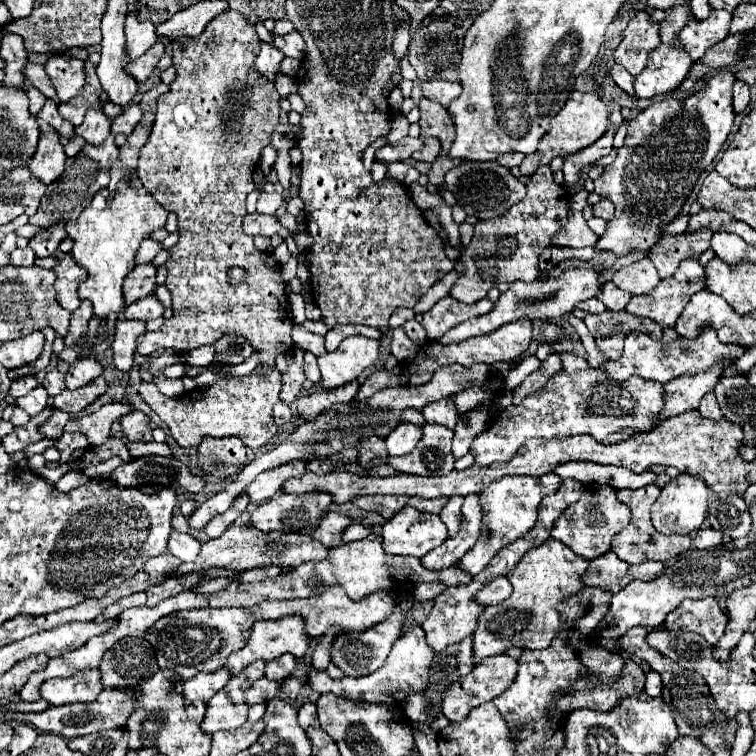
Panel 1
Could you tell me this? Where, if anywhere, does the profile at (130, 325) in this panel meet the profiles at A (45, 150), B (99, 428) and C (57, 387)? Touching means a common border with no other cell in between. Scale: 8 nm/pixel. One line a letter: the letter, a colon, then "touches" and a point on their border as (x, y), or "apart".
A: apart
B: apart
C: apart

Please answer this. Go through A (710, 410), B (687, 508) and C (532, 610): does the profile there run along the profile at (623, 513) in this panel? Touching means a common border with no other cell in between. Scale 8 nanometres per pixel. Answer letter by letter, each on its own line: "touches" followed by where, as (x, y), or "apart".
A: apart
B: apart
C: touches (569, 548)

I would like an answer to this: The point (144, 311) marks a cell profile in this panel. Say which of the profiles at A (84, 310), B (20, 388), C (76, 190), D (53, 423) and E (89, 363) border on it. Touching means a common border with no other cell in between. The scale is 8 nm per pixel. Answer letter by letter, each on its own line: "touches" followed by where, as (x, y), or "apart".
A: apart
B: apart
C: apart
D: apart
E: apart

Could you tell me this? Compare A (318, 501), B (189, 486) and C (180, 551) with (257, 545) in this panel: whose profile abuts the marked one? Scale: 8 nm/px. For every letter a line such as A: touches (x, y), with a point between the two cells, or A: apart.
A: touches (275, 530)
B: apart
C: touches (195, 559)

